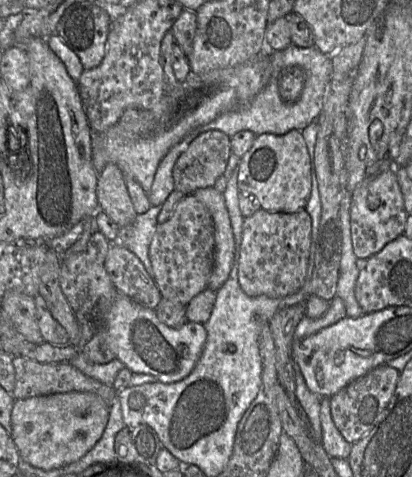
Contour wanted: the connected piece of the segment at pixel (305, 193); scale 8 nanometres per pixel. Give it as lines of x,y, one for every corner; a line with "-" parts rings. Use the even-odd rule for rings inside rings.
300,130
282,135
256,135
249,150
239,159
237,185
241,194
256,198
260,209
294,213
303,210
311,193
310,161

